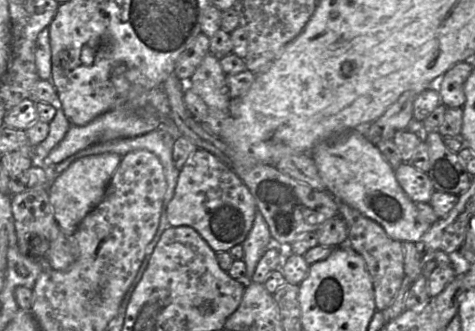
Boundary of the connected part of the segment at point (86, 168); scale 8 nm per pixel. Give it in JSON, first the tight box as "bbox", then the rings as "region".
{"bbox":[48,153,121,234],"region":[[[116,153],[82,157],[58,174],[48,185],[49,202],[59,227],[67,234],[74,234],[83,218],[102,200],[106,187],[121,162]]]}

